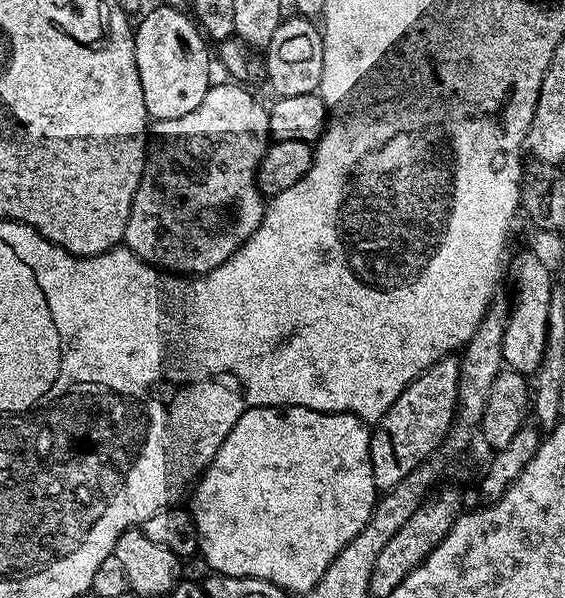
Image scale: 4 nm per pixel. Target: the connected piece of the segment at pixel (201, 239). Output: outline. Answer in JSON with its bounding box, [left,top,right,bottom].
[123,82,271,278]

